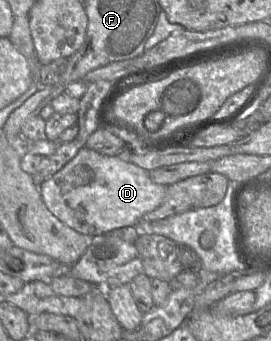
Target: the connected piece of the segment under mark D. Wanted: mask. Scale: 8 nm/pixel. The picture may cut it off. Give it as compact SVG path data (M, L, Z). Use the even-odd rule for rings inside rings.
M85 146L63 168L44 180L39 188L45 205L60 221L93 237L113 229L135 226L163 202L167 186L153 182L149 171L131 163L126 156L107 156Z

